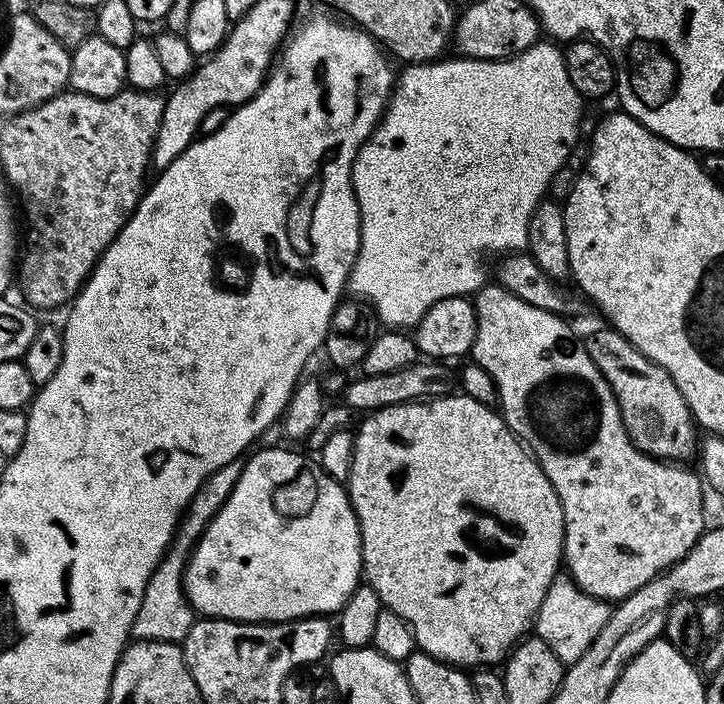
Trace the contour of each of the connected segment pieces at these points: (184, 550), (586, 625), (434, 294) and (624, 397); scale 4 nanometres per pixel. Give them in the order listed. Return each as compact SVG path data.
M244 460L226 462L222 470L210 474L202 482L202 486L194 494L194 498L184 509L180 527L176 530L164 559L161 560L154 574L150 574L150 582L146 586L146 594L142 594L142 606L138 606L138 618L134 618L132 636L136 640L170 640L182 642L186 634L190 634L190 626L194 623L192 605L189 604L184 593L184 565L188 563L188 557L196 546L200 535L207 530L208 524L222 510L222 506L230 498L234 486L244 469Z
M558 578L550 590L546 590L546 598L536 615L534 632L542 638L542 642L546 642L546 646L550 646L550 650L561 662L571 662L586 654L609 613L609 605L605 601L586 594L570 578Z
M538 42L521 56L508 60L470 60L467 58L441 58L431 64L409 64L399 69L394 80L392 97L384 109L380 125L358 150L352 164L352 188L360 207L360 252L348 276L347 291L355 299L369 305L385 325L396 330L411 329L442 298L471 297L486 283L484 255L487 252L516 254L528 246L528 223L536 205L545 199L551 189L554 174L570 158L580 136L580 104L582 97L574 90L570 74L566 74L563 51L555 43Z
M603 326L597 332L592 332L588 340L583 341L584 349L590 354L594 366L606 378L614 398L618 402L618 410L622 414L622 422L638 450L642 450L647 456L655 456L657 460L667 460L669 462L688 462L688 459L695 457L698 452L698 425L692 418L690 406L686 406L686 398L682 398L682 390L674 386L674 378L662 370L650 358L643 356L640 351L633 346L622 335L611 326Z

